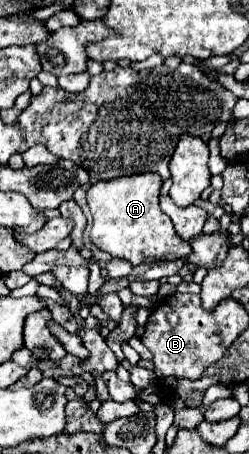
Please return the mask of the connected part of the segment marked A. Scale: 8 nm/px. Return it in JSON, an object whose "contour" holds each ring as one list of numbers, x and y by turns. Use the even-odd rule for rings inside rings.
{"contour":[[139,173,91,185,87,191,87,203,93,215,93,245,111,257,127,259,133,265,187,257,191,253,189,243,175,233,171,219,159,209,159,189,161,177,157,173]]}

